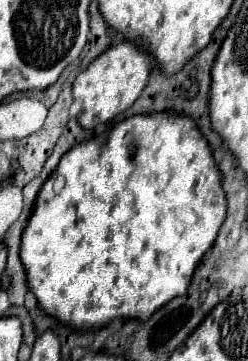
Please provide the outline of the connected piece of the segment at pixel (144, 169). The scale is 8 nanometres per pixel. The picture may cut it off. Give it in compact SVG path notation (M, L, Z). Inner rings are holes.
M151 112L151 114L131 116L123 122L119 122L117 126L113 126L109 132L73 146L61 158L57 170L49 176L49 180L41 188L33 214L29 218L29 224L23 230L21 262L27 272L29 288L35 294L39 306L45 308L45 312L49 312L49 316L55 316L61 322L73 324L75 328L83 328L83 330L85 328L103 328L115 318L147 320L157 308L167 304L171 298L187 292L187 286L191 282L191 276L193 276L197 264L201 262L203 254L213 246L217 232L225 220L225 212L227 212L225 192L223 192L221 184L223 184L223 178L215 164L213 150L209 148L209 142L203 138L197 124L189 116L181 116L181 114L173 114L173 112Z

